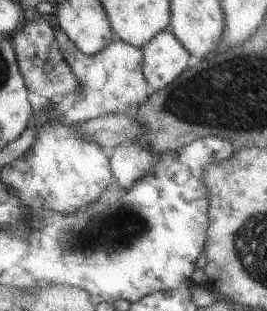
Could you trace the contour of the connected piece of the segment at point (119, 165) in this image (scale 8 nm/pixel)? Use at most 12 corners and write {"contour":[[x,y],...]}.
{"contour":[[118,144],[109,162],[113,182],[130,189],[157,157],[139,144]]}

